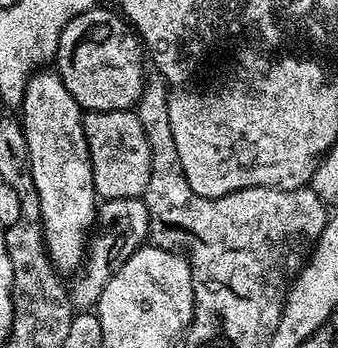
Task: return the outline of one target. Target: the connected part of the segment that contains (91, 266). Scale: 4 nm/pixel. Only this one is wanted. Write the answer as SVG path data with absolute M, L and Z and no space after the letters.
M119 197L106 199L97 208L95 230L87 244L85 262L72 276L73 284L68 284L69 301L77 309L96 308L102 289L115 277L120 269L132 255L141 247L146 246L147 238L151 235L149 214L144 198Z

